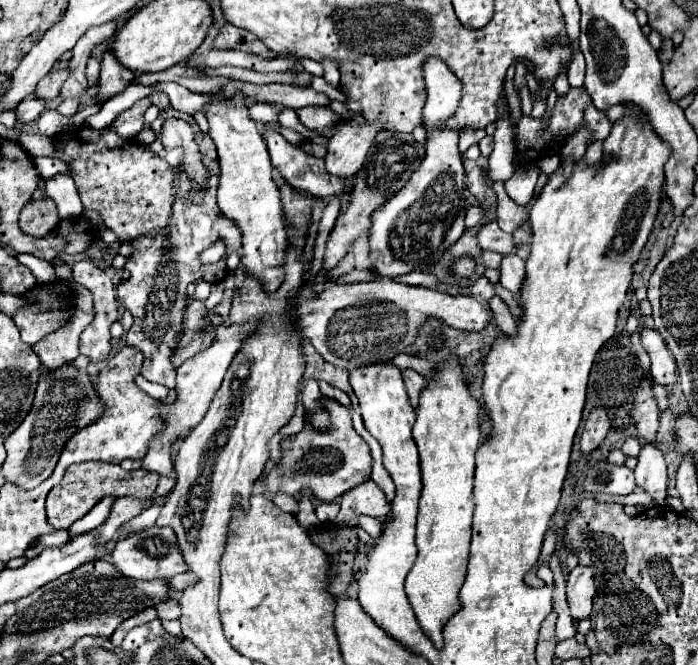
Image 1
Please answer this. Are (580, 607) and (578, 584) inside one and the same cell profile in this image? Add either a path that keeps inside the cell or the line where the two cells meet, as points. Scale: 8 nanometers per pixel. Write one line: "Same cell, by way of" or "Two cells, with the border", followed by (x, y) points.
Same cell, by way of (580, 596)

